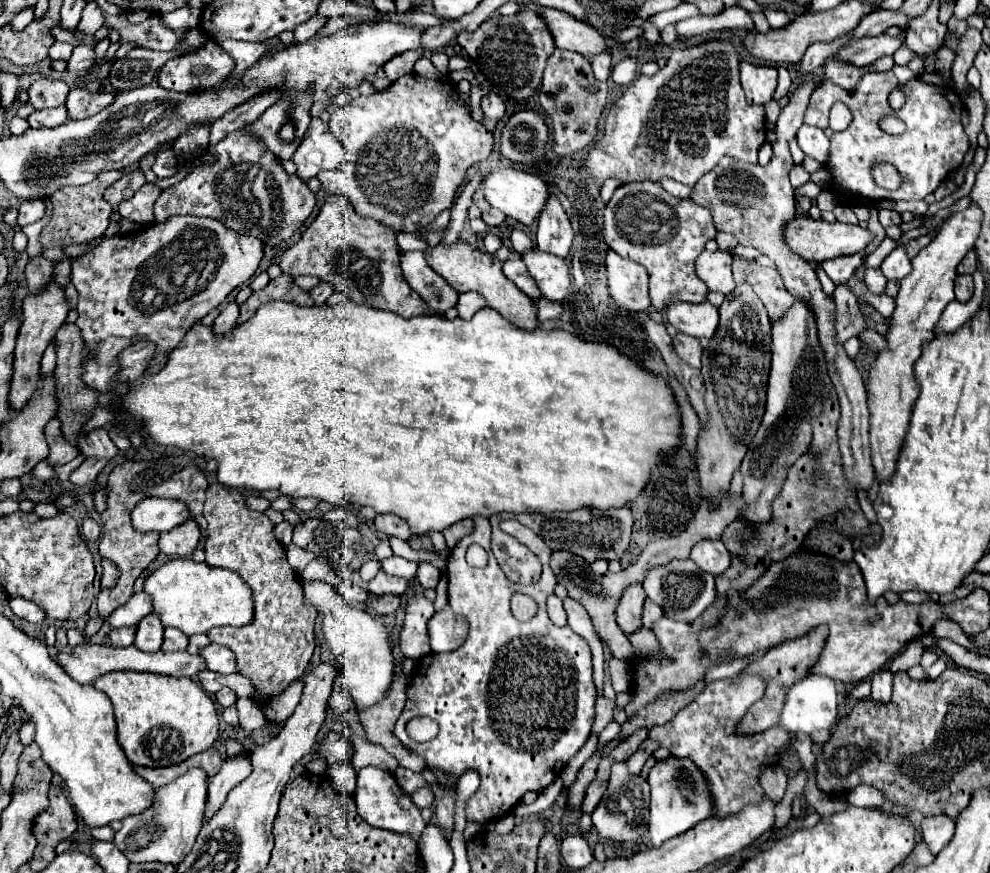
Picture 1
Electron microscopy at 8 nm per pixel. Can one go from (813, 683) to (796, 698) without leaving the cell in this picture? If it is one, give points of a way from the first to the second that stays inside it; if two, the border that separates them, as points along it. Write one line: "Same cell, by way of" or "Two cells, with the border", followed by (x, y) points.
Same cell, by way of (802, 692)

